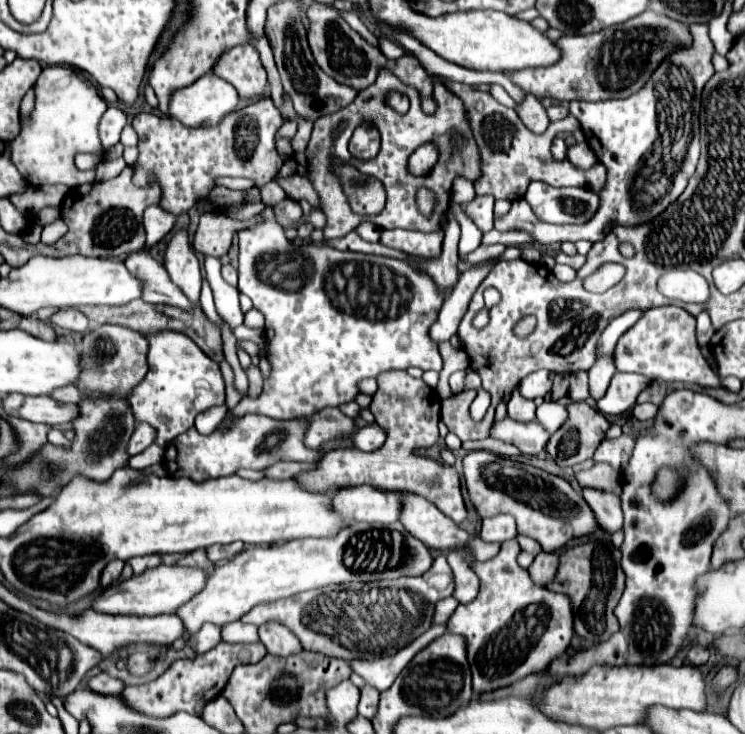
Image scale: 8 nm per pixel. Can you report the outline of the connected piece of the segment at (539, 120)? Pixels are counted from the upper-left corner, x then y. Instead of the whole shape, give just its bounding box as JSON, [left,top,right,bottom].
[515,94,549,134]

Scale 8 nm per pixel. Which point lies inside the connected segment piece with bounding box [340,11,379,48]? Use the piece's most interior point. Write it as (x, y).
(354, 20)

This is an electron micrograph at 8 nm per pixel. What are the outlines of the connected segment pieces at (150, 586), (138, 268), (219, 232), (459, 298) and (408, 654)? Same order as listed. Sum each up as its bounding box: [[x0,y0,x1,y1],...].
[[91,566,207,616],[125,248,195,310],[191,212,257,256],[431,268,491,342],[349,624,447,692]]

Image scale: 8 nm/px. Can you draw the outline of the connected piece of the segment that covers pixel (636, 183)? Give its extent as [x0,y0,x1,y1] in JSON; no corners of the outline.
[495,24,713,246]

